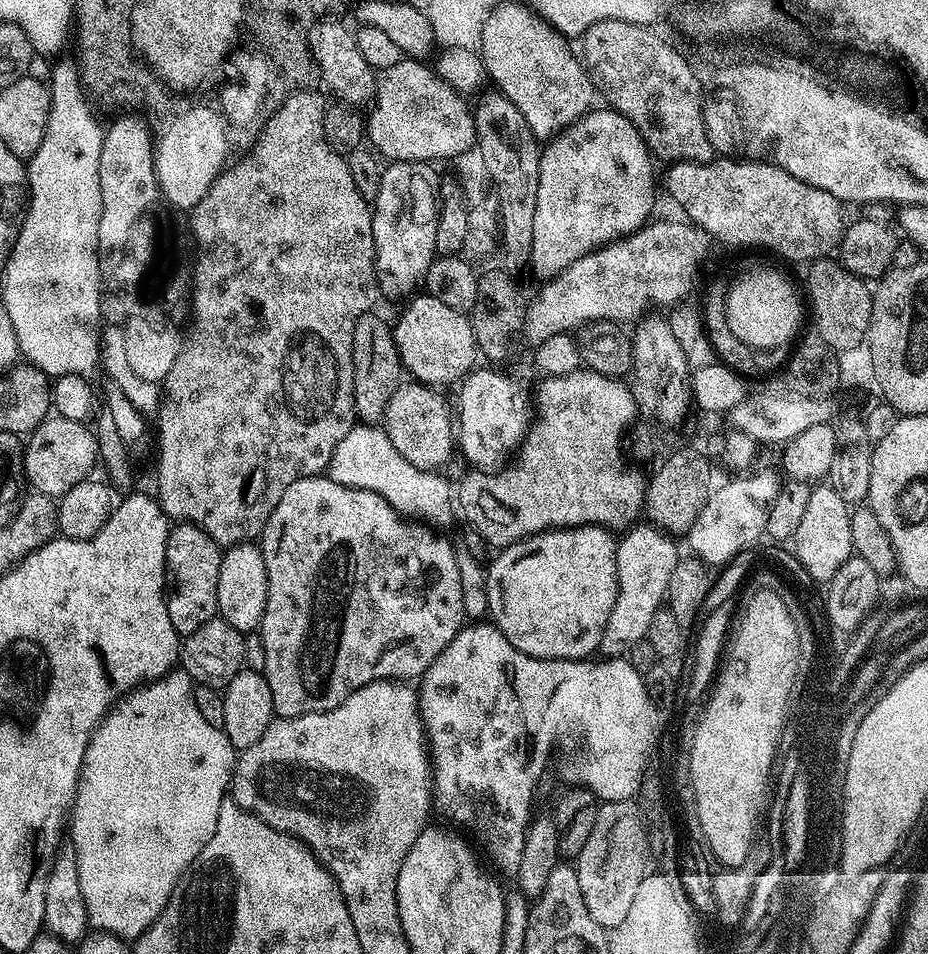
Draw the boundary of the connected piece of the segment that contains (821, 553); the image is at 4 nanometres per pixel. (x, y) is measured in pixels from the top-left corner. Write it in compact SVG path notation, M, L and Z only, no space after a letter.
M828 482L815 485L810 494L810 503L802 513L802 523L798 525L794 537L794 555L806 570L810 581L827 582L838 574L838 566L846 562L854 554L850 538L850 504Z

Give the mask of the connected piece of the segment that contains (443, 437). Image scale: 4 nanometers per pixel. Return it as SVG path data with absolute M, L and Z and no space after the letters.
M404 382L395 390L382 421L385 434L394 442L394 450L423 472L443 469L454 448L454 412L444 401L443 391L419 382Z

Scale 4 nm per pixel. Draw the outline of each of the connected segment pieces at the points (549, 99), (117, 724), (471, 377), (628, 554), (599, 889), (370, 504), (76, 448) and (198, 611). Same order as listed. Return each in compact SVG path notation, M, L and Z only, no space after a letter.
M499 3L484 20L481 30L480 57L484 60L484 70L489 81L517 106L519 113L526 118L530 130L540 142L548 142L571 127L580 117L593 111L597 103L598 89L581 57L568 49L569 41L561 36L551 24L527 7L518 8L514 4Z
M173 670L161 680L129 692L111 709L110 714L101 720L99 728L92 733L92 741L88 743L84 766L80 771L80 785L76 788L76 802L70 813L70 846L76 851L78 878L82 882L82 896L88 910L88 922L93 929L125 938L140 936L159 918L166 902L172 896L172 891L176 889L176 883L184 877L189 866L198 858L198 854L202 854L206 842L214 838L214 830L218 826L218 810L232 783L232 770L236 767L238 749L232 745L223 728L210 726L210 722L202 718L202 713L198 711L192 697L193 687L194 681L187 672Z
M479 368L469 372L459 388L459 406L456 406L459 447L461 444L462 452L473 469L491 474L501 471L507 465L510 453L513 455L527 439L532 424L531 395L510 377Z
M651 522L637 523L619 537L616 545L618 594L599 647L605 657L623 657L627 648L634 647L639 640L647 637L654 614L661 611L665 603L670 574L674 574L678 563L676 544L672 540L675 539L668 532Z
M610 800L598 807L598 818L586 846L574 858L578 874L578 886L582 886L582 902L590 910L590 918L600 921L601 926L616 924L624 919L632 902L636 883L639 883L639 867L644 863L644 838L640 821L636 816L637 805L632 800Z
M327 474L319 476L307 476L306 478L298 478L298 482L290 482L290 486L286 486L286 494L282 494L282 499L278 501L278 506L274 506L274 514L270 514L270 518L266 522L263 532L258 537L258 543L264 561L266 562L266 578L268 579L268 597L266 598L266 610L264 616L260 620L258 629L262 638L262 646L266 646L266 666L263 674L266 682L270 686L270 694L274 702L274 713L277 717L285 716L301 716L307 712L325 712L326 710L334 710L334 706L338 706L345 698L354 690L358 690L362 686L366 686L375 680L395 680L397 682L408 682L415 678L423 677L424 671L432 665L434 658L438 658L438 654L442 654L442 650L446 650L446 646L453 638L460 633L460 629L465 627L466 619L464 620L464 584L460 581L460 564L456 561L456 552L452 549L452 544L448 540L442 540L435 536L435 531L429 527L419 526L412 522L407 522L399 513L395 512L388 503L385 502L378 494L374 494L368 490L358 490L350 486L342 486L338 482L334 482L332 477Z
M57 414L49 415L33 432L27 433L24 444L24 478L32 492L40 492L43 496L59 498L70 490L70 486L78 486L78 482L89 479L92 466L98 462L98 436L87 428L84 422L71 421L70 418Z
M177 523L169 531L166 542L166 572L176 583L176 589L167 593L170 622L181 637L194 634L206 622L217 619L218 613L218 570L220 569L221 545L207 536L198 526Z

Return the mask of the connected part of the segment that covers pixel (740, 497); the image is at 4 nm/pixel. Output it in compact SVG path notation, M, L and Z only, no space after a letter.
M755 472L737 475L732 478L736 480L728 480L721 488L720 485L713 487L708 493L708 501L686 533L688 548L692 551L689 553L695 559L708 566L729 564L737 554L751 549L759 536L765 535L766 514L770 514L770 506L778 498L782 480L772 472Z

